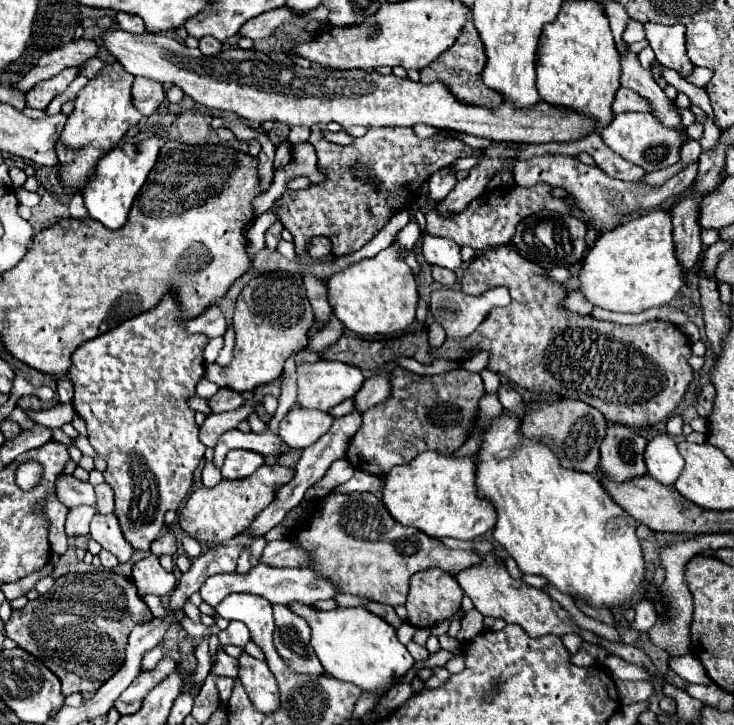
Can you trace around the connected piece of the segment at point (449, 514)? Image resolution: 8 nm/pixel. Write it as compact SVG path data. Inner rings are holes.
M424 451L410 463L394 467L386 475L382 503L400 525L416 527L430 537L452 537L472 541L496 525L496 509L490 501L476 495L476 459L448 457L436 451Z

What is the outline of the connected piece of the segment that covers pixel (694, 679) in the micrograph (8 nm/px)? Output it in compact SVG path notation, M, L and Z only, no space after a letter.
M682 655L682 657L668 657L668 665L674 673L678 673L678 677L682 677L684 681L690 683L700 683L700 685L710 685L710 677L706 675L702 663L692 655Z

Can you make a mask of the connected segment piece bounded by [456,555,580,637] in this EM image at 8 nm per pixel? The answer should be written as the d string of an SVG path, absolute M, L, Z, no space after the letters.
M486 555L482 557L480 565L460 571L456 575L456 581L460 583L464 593L472 599L474 607L484 617L494 617L494 619L504 619L506 623L516 623L530 637L542 637L542 635L562 637L566 633L580 635L580 627L572 621L568 611L560 603L556 603L544 589L536 589L536 587L526 585L520 579L512 579L504 563L496 555Z

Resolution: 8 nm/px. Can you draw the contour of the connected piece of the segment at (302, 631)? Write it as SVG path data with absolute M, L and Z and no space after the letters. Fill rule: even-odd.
M274 605L274 645L282 659L296 671L308 675L324 675L324 669L318 663L310 647L310 625L294 615L286 605Z

